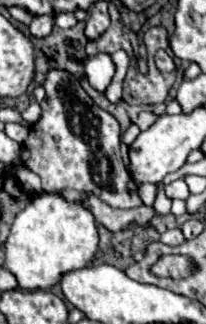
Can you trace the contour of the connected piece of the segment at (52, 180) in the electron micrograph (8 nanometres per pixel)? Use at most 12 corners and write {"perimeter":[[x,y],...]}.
{"perimeter":[[50,69],[22,165],[44,193],[140,207],[120,125]]}

